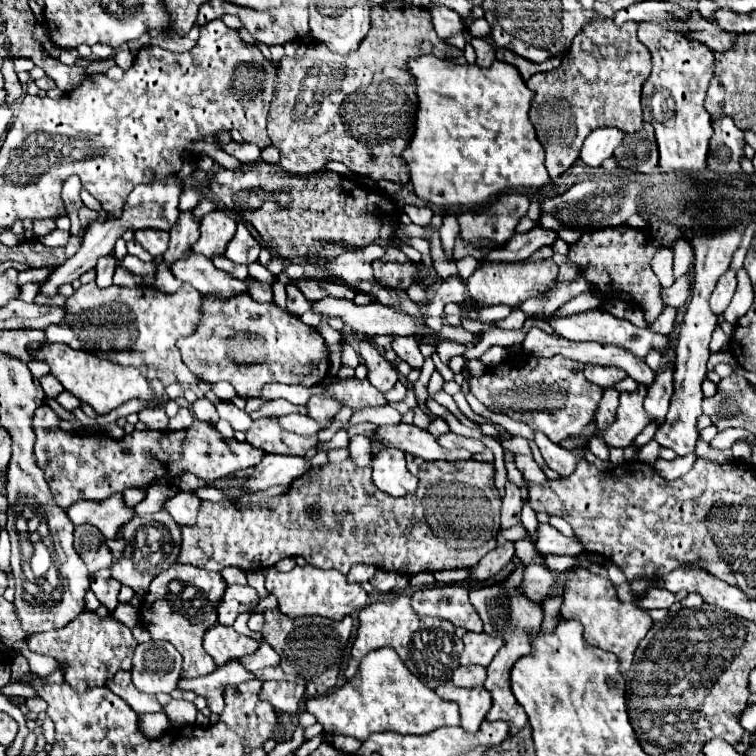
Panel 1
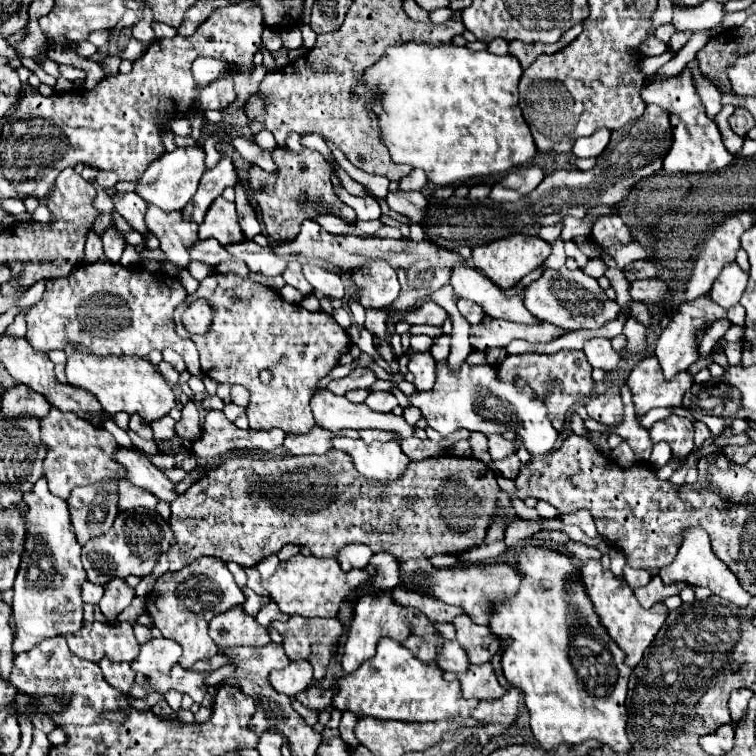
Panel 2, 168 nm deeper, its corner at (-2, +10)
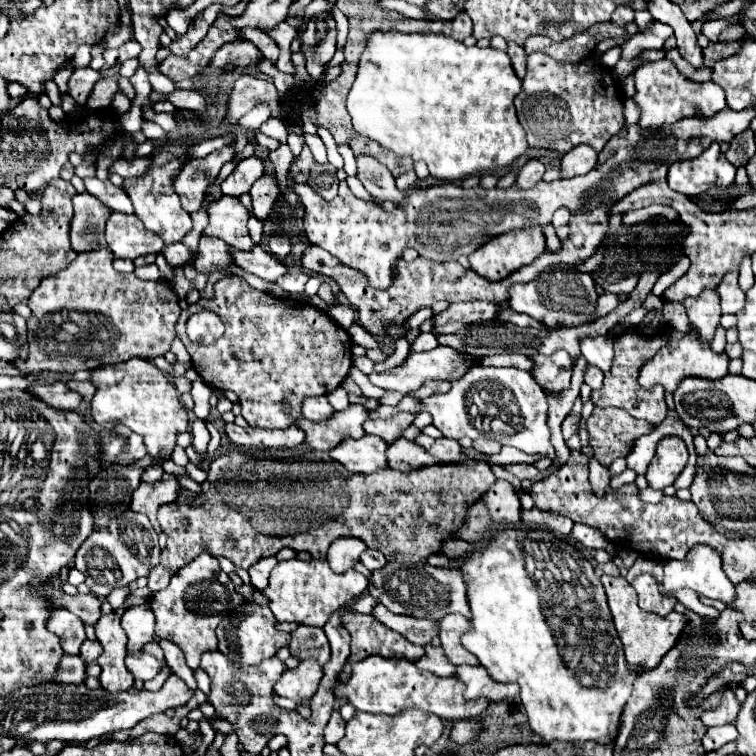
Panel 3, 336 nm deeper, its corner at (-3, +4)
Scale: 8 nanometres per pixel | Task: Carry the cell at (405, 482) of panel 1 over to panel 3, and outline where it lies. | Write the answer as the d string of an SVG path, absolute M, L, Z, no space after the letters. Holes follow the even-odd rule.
M364 435L360 439L342 439L328 455L342 463L352 473L368 473L386 467L388 445L376 435Z

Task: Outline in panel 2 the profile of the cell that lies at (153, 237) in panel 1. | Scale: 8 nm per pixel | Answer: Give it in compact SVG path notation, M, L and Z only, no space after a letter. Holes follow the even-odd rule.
M113 189L107 191L107 195L111 195L113 203L115 203L115 211L119 215L123 215L143 237L149 237L149 229L145 223L145 211L147 211L147 201L143 201L137 193L125 193L121 199L113 197Z

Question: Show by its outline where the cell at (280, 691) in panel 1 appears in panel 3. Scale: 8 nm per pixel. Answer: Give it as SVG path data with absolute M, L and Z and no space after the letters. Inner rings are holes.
M304 659L300 661L298 669L286 671L274 685L274 693L278 697L286 697L292 701L302 701L302 699L312 699L318 683L322 679L322 667L316 659Z

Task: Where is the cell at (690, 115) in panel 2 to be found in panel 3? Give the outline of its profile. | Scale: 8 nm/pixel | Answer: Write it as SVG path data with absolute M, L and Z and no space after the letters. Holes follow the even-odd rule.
M712 143L702 155L690 161L676 161L668 171L670 189L696 199L712 187L732 185L736 167L724 157L719 143Z

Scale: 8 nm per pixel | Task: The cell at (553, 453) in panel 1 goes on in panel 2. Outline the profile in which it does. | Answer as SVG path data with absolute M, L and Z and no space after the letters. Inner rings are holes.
M441 361L435 387L431 391L411 395L409 403L413 407L419 407L429 427L439 431L443 437L451 435L457 429L481 431L483 435L515 429L523 437L523 445L531 455L541 455L545 451L551 451L557 439L557 431L553 429L547 413L541 409L543 403L535 401L535 393L531 393L531 389L527 387L519 389L515 385L499 381L495 377L495 367L491 365L469 367L467 363L463 363L461 371L453 375L447 369L445 361Z

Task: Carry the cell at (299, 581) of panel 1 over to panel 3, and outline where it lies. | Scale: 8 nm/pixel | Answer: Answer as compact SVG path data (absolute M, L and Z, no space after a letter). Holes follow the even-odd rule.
M290 559L290 561L280 561L274 567L270 583L264 589L264 595L270 599L270 609L278 623L296 621L302 625L324 627L324 623L332 617L332 613L356 601L362 593L366 593L366 587L368 579L354 569L338 575L330 569L328 561Z

